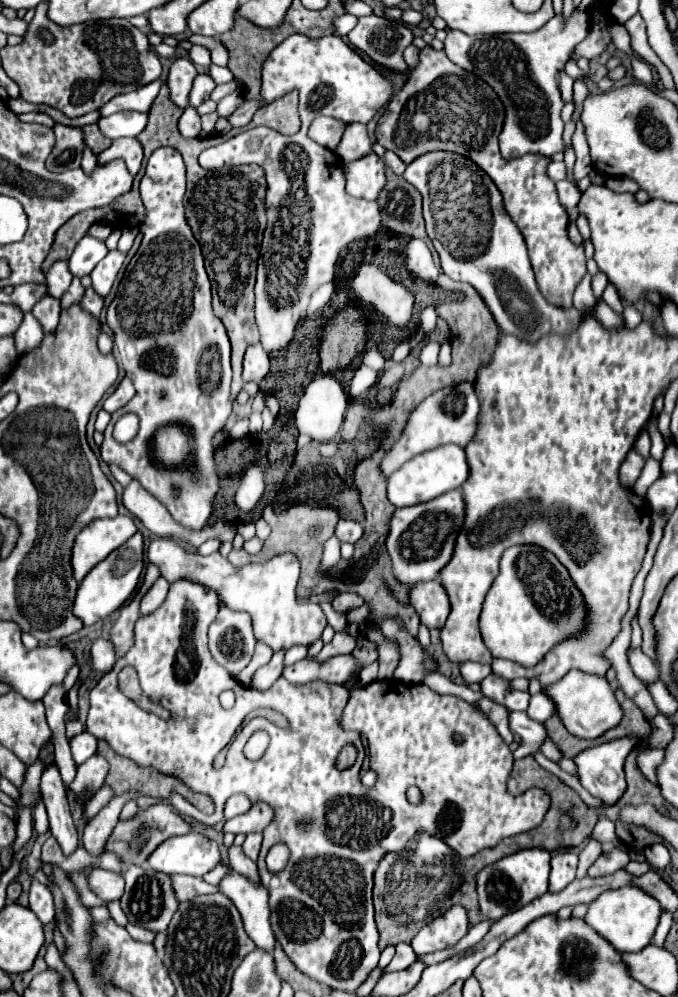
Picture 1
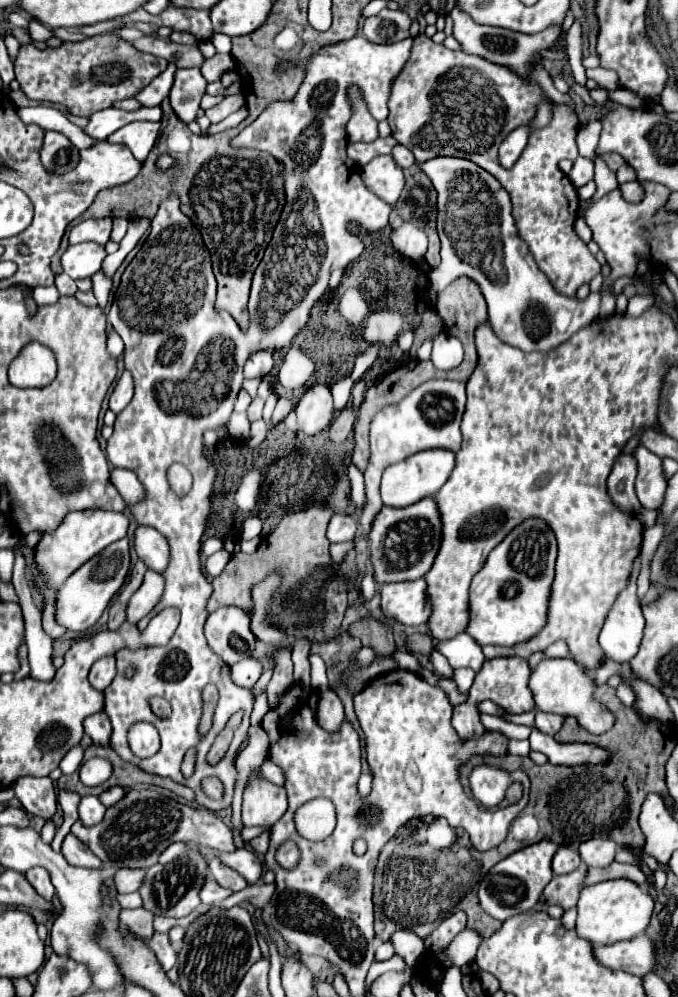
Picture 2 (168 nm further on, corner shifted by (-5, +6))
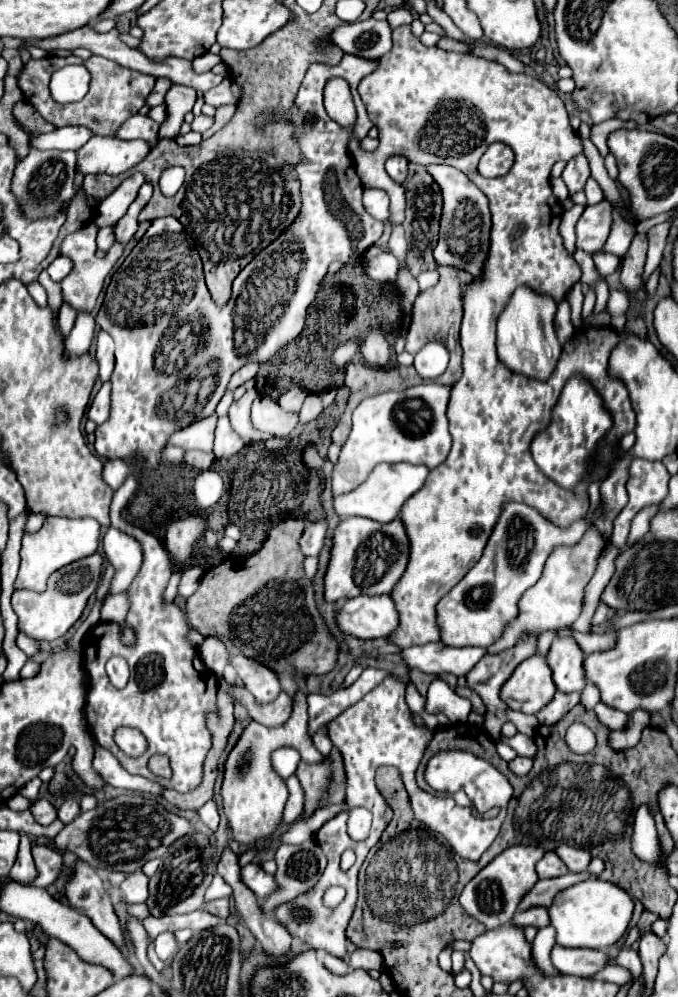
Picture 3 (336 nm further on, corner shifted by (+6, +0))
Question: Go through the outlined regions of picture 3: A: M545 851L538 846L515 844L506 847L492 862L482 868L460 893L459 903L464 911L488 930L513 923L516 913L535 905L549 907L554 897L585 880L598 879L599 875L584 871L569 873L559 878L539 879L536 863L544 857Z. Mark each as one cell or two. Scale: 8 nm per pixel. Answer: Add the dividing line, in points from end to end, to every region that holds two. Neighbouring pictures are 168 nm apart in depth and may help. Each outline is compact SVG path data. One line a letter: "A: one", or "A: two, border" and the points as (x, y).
A: two, border (538, 878), (536, 883), (523, 896), (519, 903), (519, 910)

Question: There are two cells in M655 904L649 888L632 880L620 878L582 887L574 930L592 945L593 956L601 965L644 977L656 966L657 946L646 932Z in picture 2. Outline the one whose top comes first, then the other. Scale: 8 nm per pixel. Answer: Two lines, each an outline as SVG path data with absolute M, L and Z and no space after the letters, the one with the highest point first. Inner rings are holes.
M620 878L582 887L576 903L577 919L574 930L581 938L588 940L592 947L631 940L647 933L655 904L649 888L632 880Z
M643 933L631 940L592 947L592 953L609 969L644 977L656 966L657 946L649 934Z

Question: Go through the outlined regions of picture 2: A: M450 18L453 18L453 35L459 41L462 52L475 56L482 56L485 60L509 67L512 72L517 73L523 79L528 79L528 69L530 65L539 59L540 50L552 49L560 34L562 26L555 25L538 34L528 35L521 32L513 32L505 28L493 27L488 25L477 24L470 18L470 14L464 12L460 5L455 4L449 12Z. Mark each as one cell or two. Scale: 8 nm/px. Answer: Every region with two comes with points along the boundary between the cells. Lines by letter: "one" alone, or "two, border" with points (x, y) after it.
A: one

